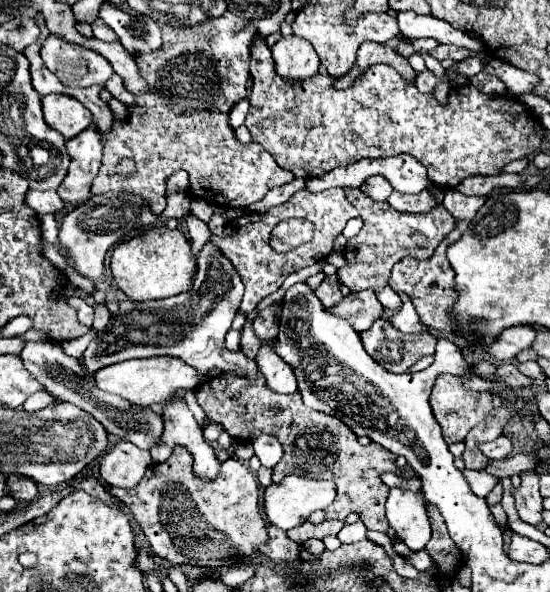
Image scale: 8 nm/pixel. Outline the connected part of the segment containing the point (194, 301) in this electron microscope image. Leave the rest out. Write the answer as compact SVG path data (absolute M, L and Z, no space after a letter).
M205 242L197 256L197 274L191 290L161 300L119 302L119 312L111 316L105 330L97 332L85 356L93 356L93 372L131 358L175 356L197 368L201 376L213 366L219 366L223 372L255 378L259 372L255 360L247 358L243 352L229 352L225 348L225 334L231 328L241 298L243 282L237 270L219 254L217 246Z

